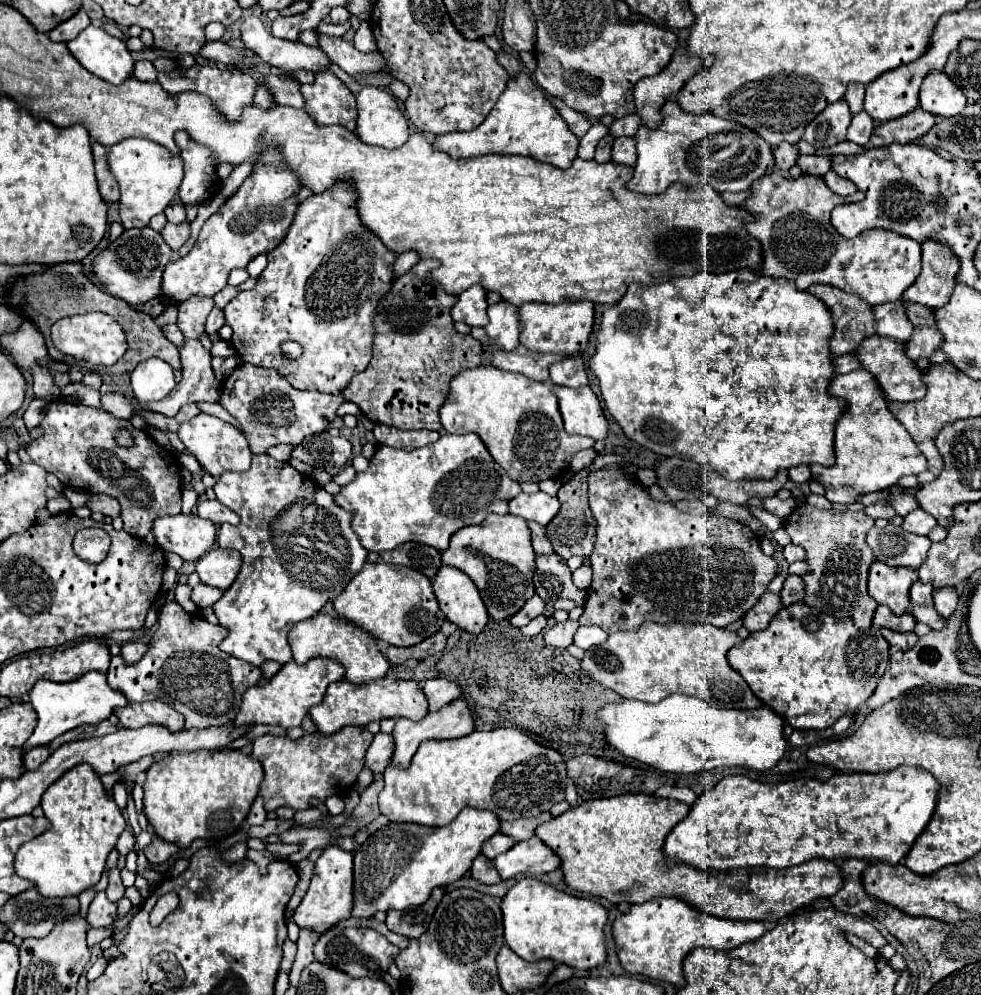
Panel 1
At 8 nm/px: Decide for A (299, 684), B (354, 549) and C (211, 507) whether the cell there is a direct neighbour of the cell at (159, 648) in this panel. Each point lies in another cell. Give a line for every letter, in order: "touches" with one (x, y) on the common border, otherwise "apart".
A: touches (241, 702)
B: touches (229, 653)
C: apart

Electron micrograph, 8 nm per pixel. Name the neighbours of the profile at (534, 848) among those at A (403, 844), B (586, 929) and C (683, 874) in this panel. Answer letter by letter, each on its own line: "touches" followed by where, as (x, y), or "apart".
A: apart
B: touches (526, 876)
C: touches (549, 848)

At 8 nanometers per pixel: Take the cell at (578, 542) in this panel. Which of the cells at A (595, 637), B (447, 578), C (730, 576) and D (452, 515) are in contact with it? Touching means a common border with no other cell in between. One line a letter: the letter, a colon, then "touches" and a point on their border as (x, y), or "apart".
A: apart
B: apart
C: touches (591, 514)
D: apart

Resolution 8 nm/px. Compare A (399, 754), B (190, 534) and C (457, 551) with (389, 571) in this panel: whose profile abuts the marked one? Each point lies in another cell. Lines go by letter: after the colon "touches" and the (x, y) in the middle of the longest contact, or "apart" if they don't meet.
A: apart
B: apart
C: apart

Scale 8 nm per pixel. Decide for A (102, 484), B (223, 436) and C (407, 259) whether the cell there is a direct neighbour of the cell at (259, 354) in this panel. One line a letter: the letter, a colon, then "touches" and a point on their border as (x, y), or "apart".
A: apart
B: apart
C: touches (392, 266)

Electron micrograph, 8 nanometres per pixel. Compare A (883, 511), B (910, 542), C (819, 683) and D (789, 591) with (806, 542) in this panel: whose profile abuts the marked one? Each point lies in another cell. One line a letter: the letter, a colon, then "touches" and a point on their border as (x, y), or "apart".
A: touches (868, 514)
B: touches (870, 546)
C: touches (836, 617)
D: touches (803, 587)

